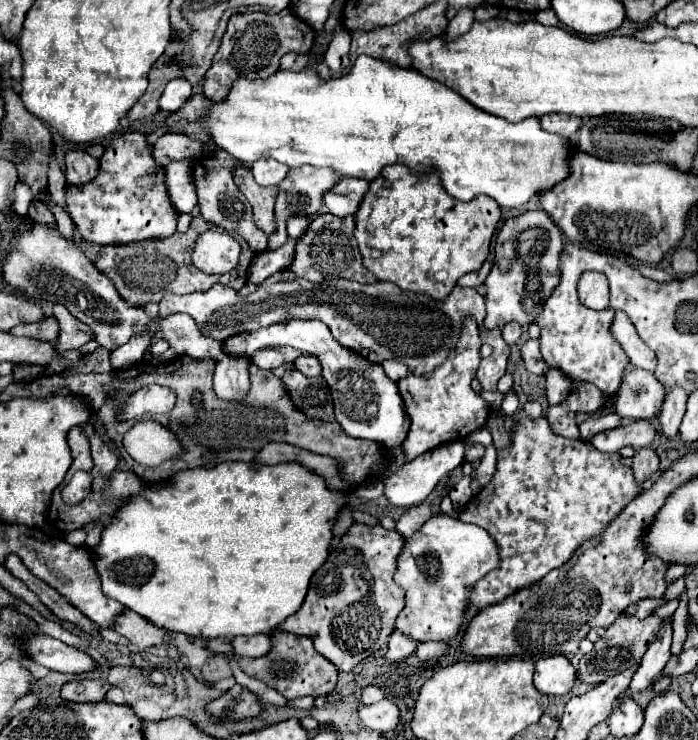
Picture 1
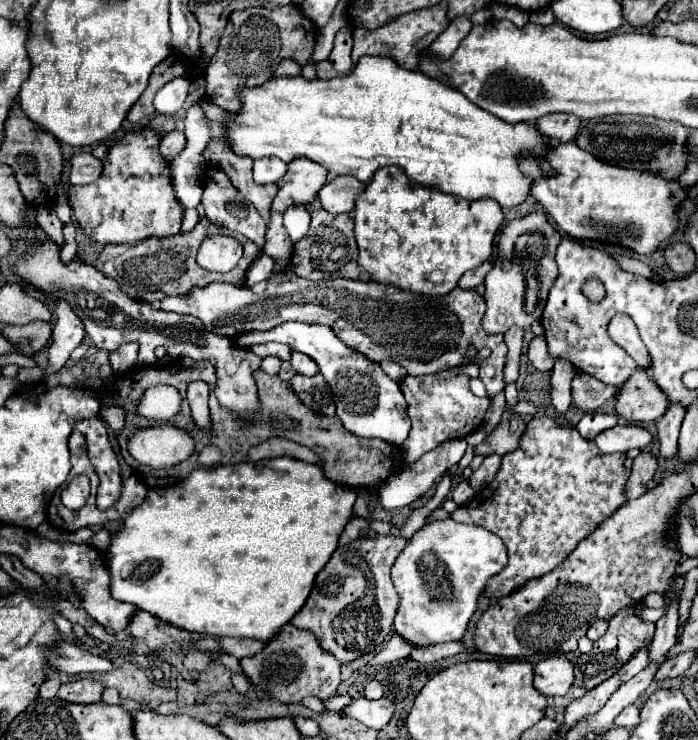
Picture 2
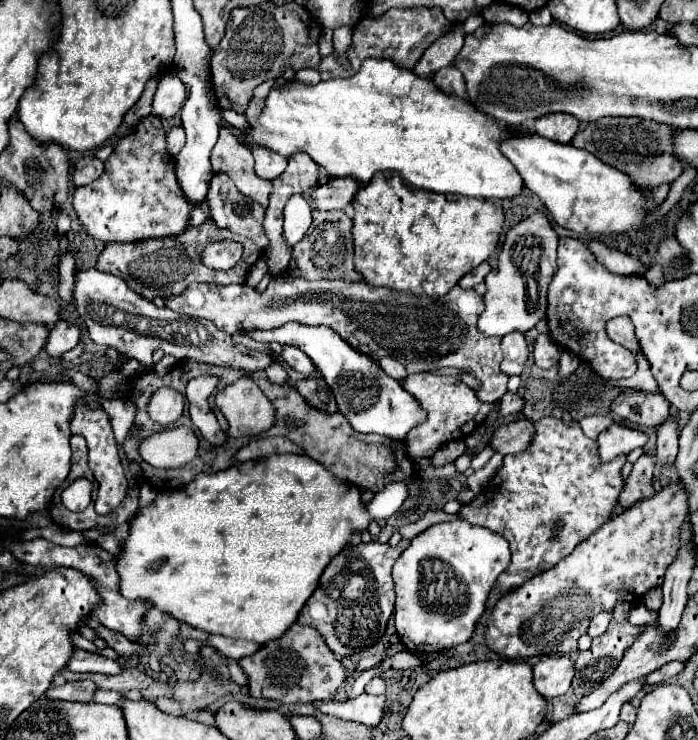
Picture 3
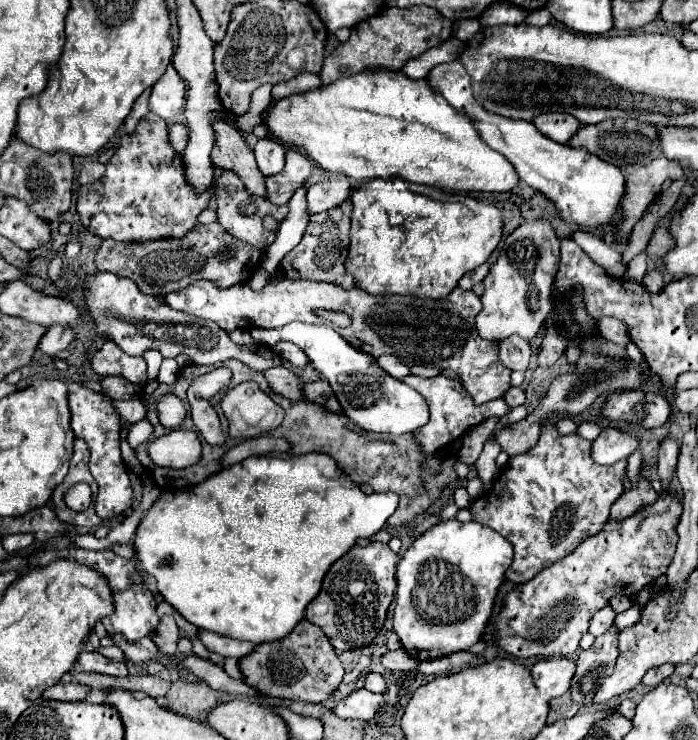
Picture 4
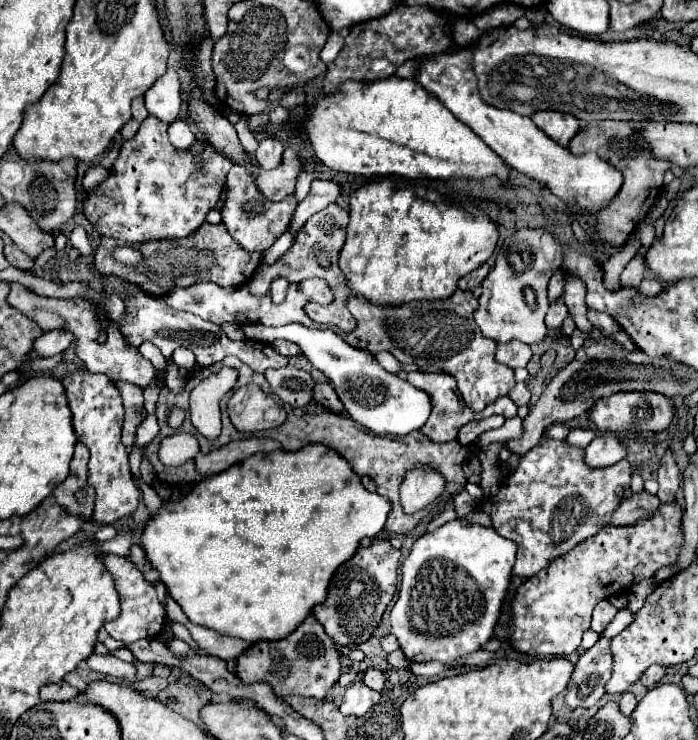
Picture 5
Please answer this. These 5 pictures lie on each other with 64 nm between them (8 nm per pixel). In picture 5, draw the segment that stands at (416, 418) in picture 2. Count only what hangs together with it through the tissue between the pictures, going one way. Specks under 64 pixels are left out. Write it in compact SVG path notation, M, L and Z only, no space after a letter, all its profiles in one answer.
M408 372L406 380L410 380L410 384L414 384L416 388L424 390L430 396L430 400L432 400L432 414L430 414L428 422L422 426L422 432L426 436L430 436L432 440L436 440L436 442L452 442L452 440L456 440L460 426L468 424L470 420L482 420L482 418L488 418L492 414L502 414L504 418L514 418L516 412L518 412L518 406L508 396L496 400L496 404L490 404L481 412L468 410L464 400L460 400L460 394L458 394L458 388L456 388L456 380L452 376L428 374L428 372Z

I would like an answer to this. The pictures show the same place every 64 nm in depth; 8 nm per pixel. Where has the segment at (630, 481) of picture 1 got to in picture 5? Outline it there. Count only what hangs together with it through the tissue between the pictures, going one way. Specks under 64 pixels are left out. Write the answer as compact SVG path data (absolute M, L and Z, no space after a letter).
M542 438L530 452L526 452L518 464L518 468L506 476L500 484L500 490L496 496L486 498L480 504L480 510L490 514L494 530L516 542L518 556L514 566L514 576L534 576L542 568L548 566L554 558L566 554L582 540L598 534L604 526L610 524L612 512L618 508L624 492L630 486L630 472L628 472L628 460L620 460L604 470L592 470L582 460L584 450L568 446L564 440L550 440Z

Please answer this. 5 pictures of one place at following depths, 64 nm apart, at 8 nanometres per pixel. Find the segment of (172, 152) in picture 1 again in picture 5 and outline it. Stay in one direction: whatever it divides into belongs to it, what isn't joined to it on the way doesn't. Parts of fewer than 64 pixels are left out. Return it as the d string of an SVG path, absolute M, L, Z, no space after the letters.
M176 120L170 124L168 128L168 136L170 136L170 142L174 144L174 148L186 148L194 142L194 132L190 128L190 124L186 120Z

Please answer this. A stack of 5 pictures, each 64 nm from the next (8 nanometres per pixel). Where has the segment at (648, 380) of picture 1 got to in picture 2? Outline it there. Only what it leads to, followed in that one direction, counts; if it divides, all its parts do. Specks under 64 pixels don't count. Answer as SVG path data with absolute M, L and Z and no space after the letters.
M644 370L634 372L616 396L616 414L628 422L652 424L668 410L668 398Z

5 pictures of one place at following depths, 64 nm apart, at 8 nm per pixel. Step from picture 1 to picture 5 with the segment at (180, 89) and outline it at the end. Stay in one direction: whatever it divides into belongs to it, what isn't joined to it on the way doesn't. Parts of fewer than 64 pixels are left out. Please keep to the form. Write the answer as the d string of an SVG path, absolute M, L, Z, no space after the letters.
M170 68L154 86L144 94L146 110L158 120L172 124L180 114L180 80L178 74Z

